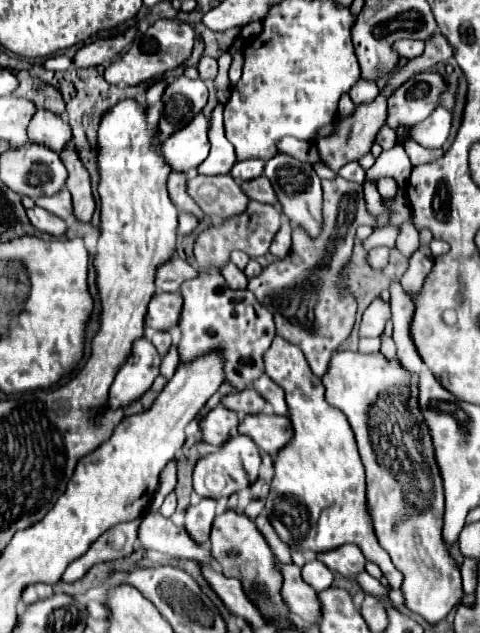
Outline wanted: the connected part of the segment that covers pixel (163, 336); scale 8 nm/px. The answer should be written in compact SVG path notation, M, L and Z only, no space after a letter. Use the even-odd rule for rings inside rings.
M169 331L155 333L155 335L153 335L153 339L151 339L151 343L153 343L153 345L155 345L155 349L159 351L159 355L161 355L161 357L165 357L165 355L167 355L167 351L169 351L169 347L172 345L171 333L169 333Z

